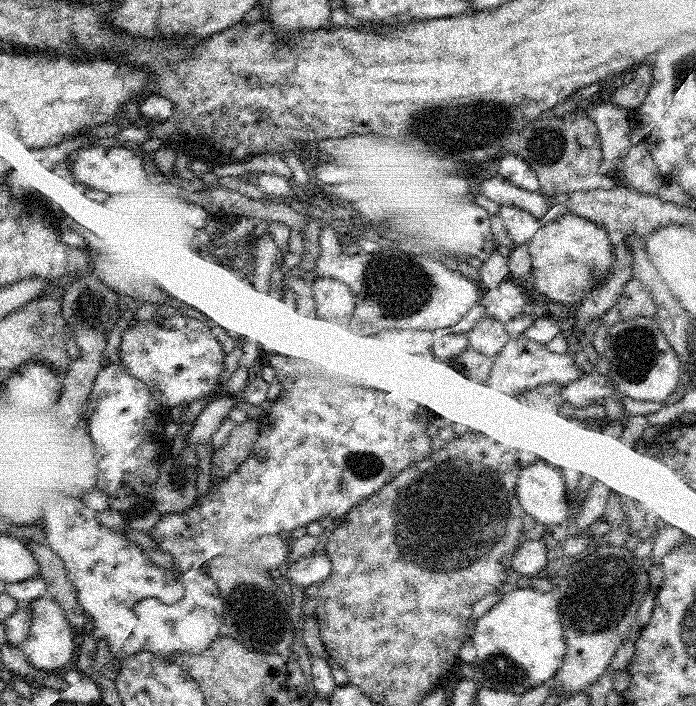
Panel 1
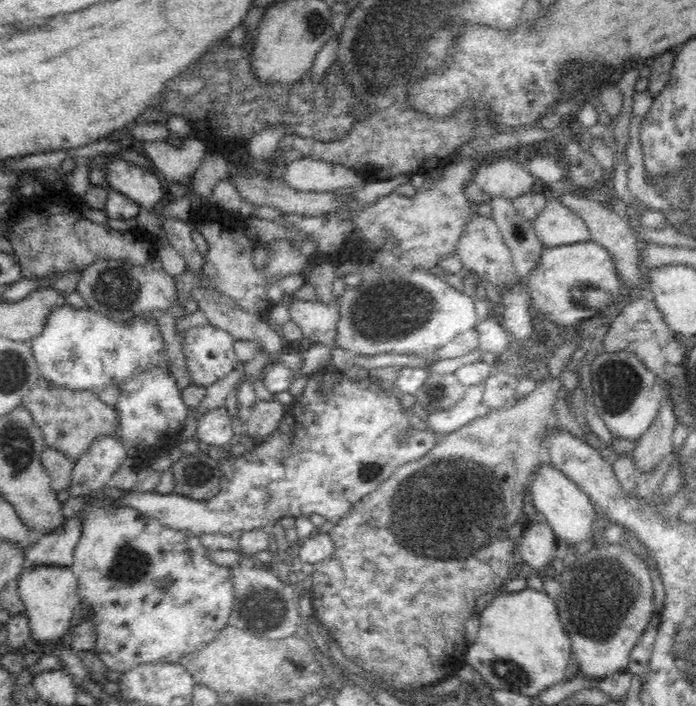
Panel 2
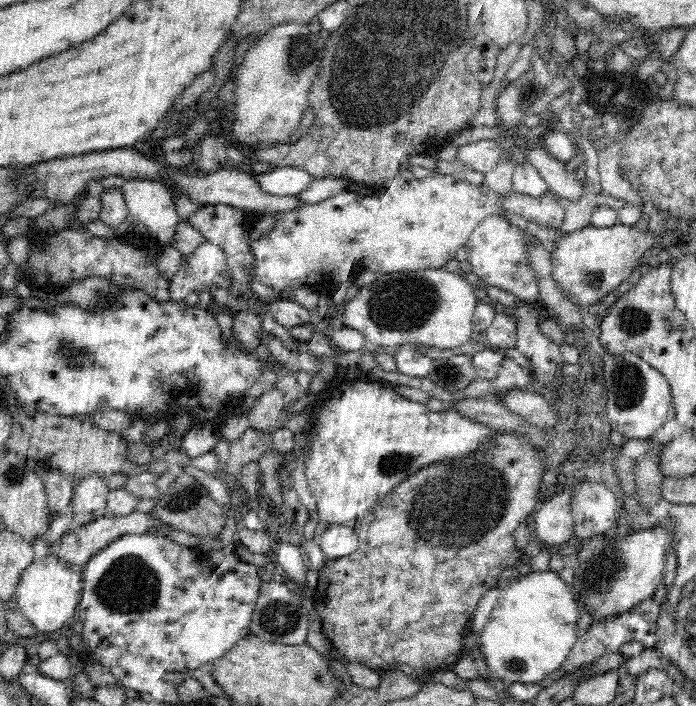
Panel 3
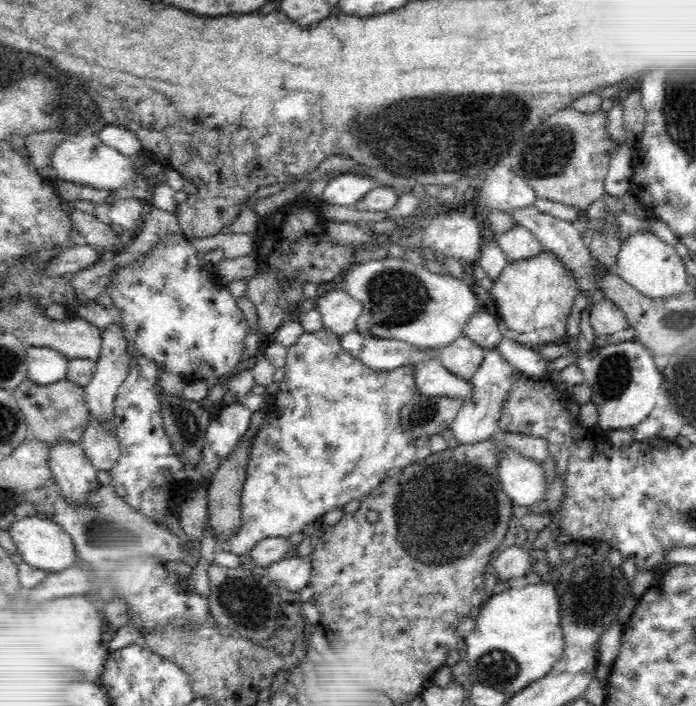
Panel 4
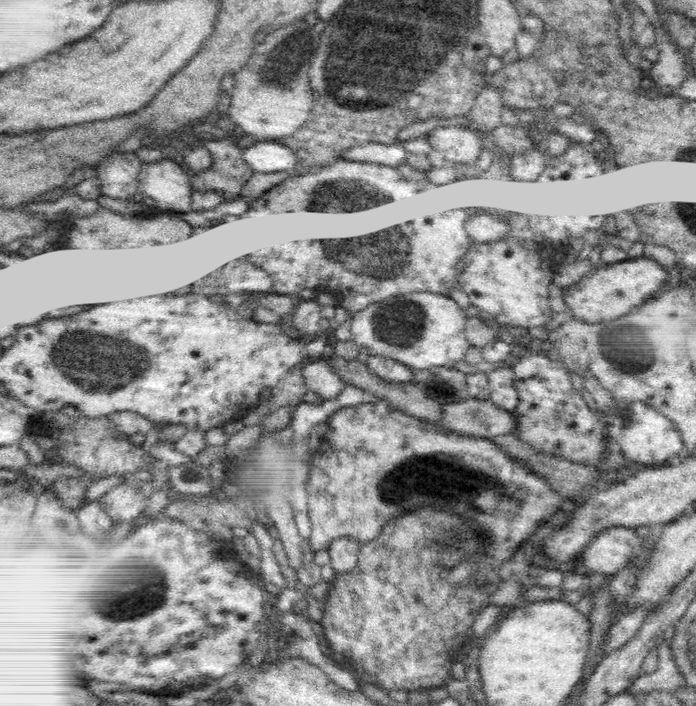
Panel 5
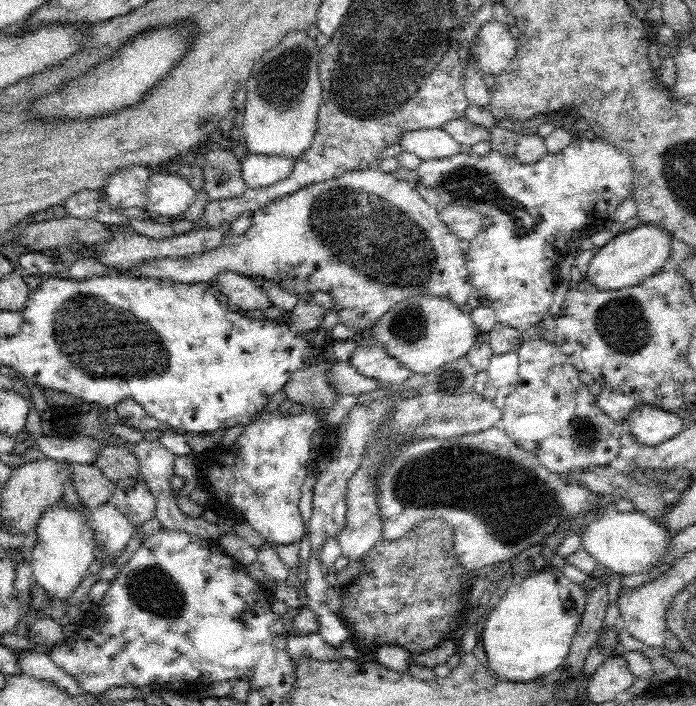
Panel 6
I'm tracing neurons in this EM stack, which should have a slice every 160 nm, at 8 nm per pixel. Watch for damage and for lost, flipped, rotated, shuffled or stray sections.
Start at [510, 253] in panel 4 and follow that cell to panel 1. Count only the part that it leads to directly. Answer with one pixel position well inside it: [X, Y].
[522, 226]

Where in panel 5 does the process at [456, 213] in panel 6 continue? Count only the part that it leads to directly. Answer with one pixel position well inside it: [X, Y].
[484, 228]

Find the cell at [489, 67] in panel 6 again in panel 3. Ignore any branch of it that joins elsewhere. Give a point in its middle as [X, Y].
[503, 7]

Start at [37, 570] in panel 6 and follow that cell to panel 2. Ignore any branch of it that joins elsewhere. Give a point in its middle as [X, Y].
[50, 595]

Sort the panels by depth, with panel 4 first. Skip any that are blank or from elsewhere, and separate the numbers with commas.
4, 1, 2, 3, 5, 6

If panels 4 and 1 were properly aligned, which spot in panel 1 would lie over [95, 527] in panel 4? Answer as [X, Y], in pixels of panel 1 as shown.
[77, 551]

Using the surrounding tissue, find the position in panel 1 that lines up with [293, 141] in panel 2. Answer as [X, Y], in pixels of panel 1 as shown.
[293, 133]

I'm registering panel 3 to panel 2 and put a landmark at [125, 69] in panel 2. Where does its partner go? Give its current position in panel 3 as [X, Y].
[133, 88]

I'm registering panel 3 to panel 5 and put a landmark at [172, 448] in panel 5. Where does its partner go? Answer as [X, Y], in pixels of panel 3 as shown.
[165, 460]

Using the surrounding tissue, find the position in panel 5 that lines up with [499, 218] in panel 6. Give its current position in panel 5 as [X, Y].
[500, 235]

